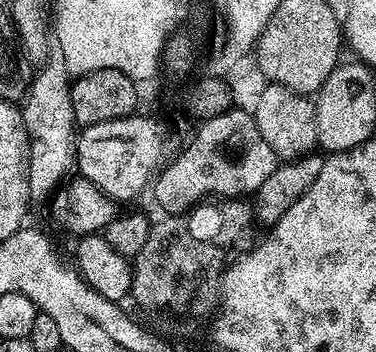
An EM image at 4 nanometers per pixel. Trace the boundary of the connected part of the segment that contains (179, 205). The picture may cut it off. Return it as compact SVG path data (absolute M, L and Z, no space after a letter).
M232 107L225 114L202 121L198 127L183 153L176 160L174 157L153 181L155 200L164 213L189 212L208 198L243 198L254 194L275 169L277 158L269 142L261 138L254 115Z

